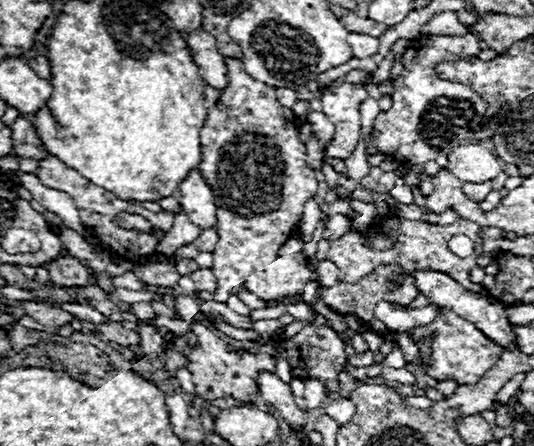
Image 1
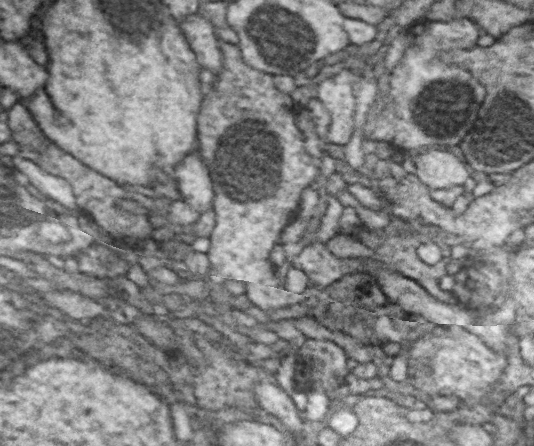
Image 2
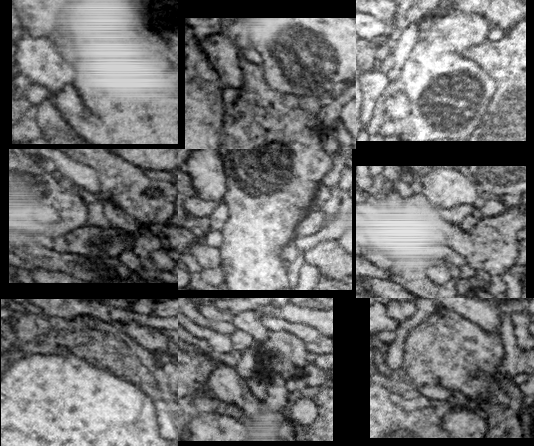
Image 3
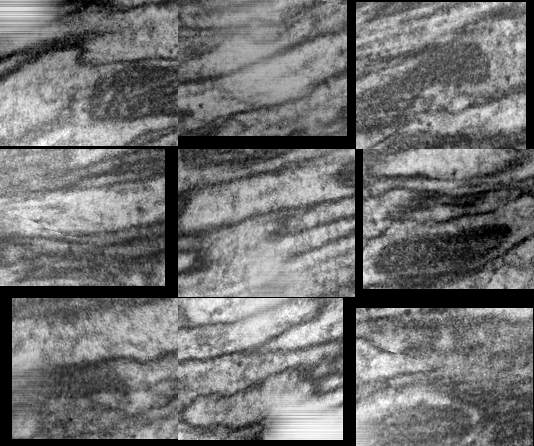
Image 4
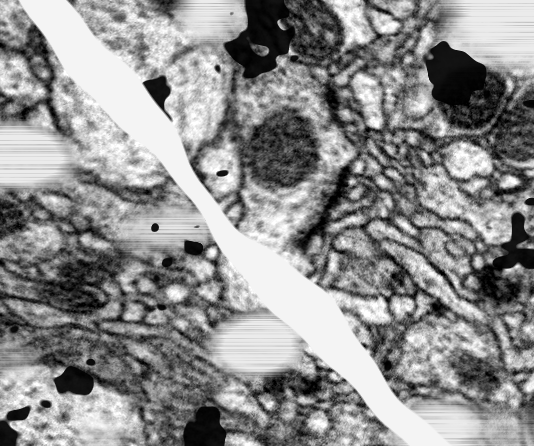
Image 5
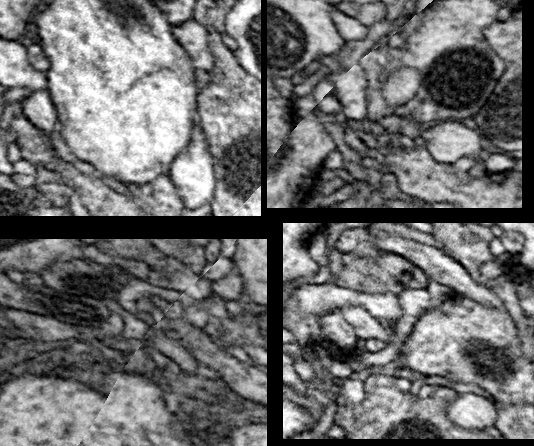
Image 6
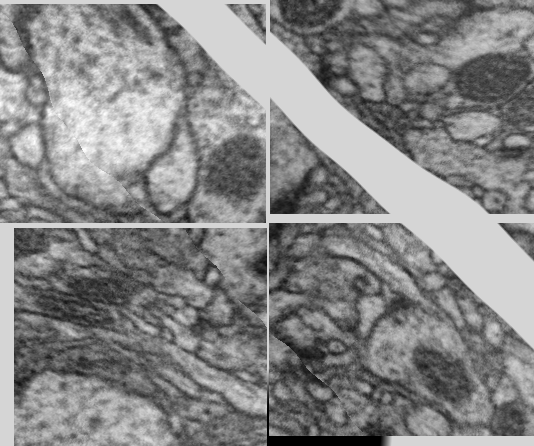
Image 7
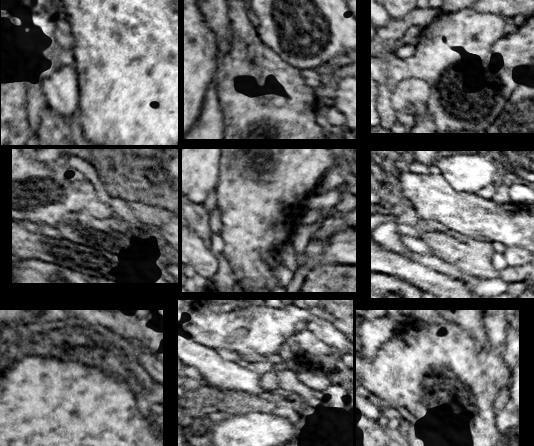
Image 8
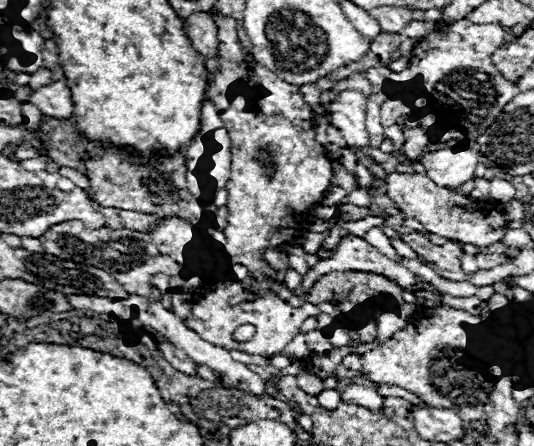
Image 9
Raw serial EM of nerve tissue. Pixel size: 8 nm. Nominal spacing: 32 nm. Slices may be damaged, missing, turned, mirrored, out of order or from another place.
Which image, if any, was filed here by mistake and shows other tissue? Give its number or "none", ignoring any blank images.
4

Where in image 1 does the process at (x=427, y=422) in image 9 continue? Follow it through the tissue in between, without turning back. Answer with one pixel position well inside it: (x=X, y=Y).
(x=476, y=431)

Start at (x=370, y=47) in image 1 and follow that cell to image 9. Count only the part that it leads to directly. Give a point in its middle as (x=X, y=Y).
(x=362, y=21)

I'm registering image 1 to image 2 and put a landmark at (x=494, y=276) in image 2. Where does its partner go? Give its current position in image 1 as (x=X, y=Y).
(x=525, y=269)

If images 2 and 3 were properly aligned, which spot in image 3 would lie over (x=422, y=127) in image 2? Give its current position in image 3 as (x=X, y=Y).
(x=431, y=122)

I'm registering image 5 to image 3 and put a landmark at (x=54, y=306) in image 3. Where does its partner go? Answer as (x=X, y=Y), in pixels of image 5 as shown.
(x=39, y=317)

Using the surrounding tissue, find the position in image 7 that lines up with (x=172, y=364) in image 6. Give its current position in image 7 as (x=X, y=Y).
(x=172, y=388)

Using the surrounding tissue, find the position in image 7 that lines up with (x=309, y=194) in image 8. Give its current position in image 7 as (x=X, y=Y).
(x=297, y=193)

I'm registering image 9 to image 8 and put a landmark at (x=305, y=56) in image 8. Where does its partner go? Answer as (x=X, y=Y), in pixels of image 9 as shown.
(x=301, y=71)

